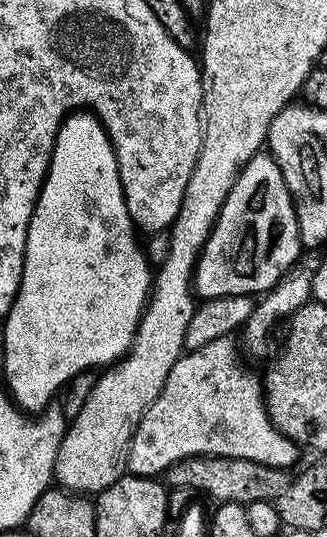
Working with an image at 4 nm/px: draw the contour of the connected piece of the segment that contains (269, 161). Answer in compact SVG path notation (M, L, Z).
M262 151L250 159L239 179L235 179L235 187L231 187L231 195L227 195L219 211L219 219L197 260L193 271L193 288L201 299L223 295L264 295L283 274L298 264L297 256L300 253L303 253L303 246L297 232L297 212L287 191L287 183L275 159Z

